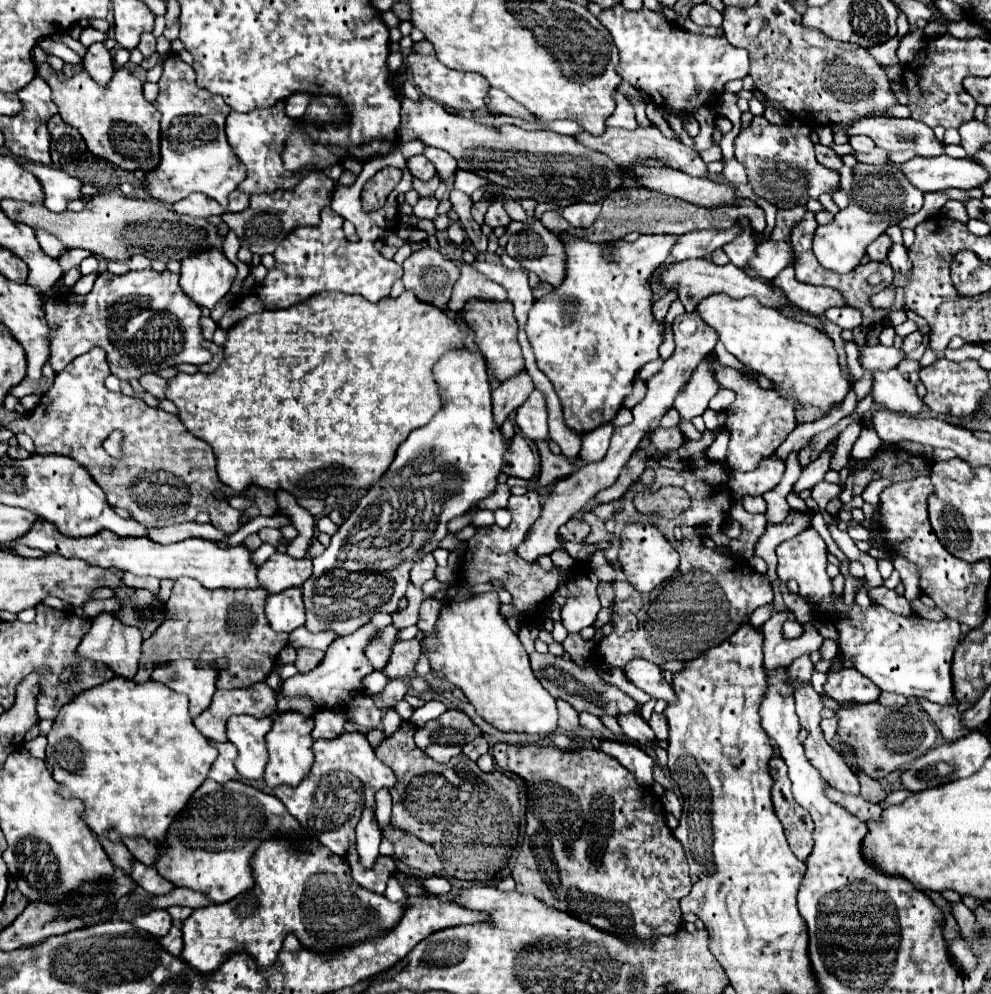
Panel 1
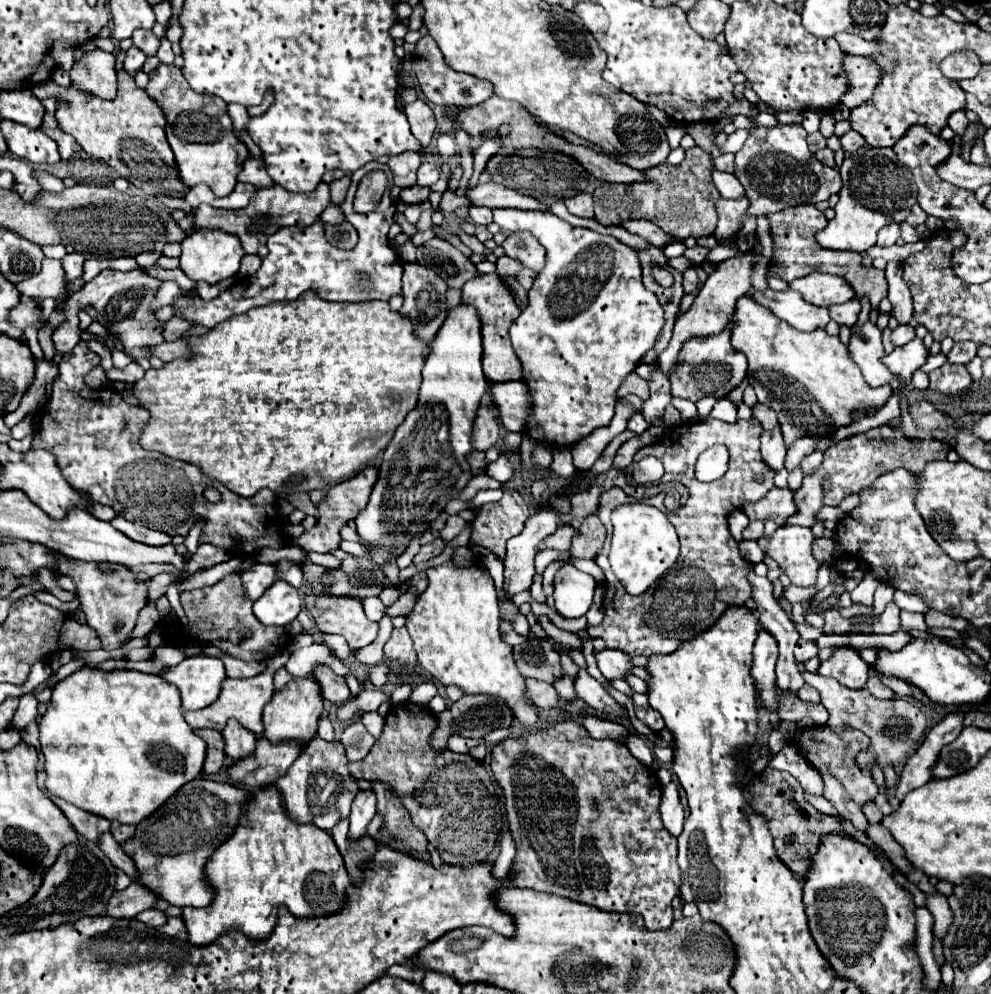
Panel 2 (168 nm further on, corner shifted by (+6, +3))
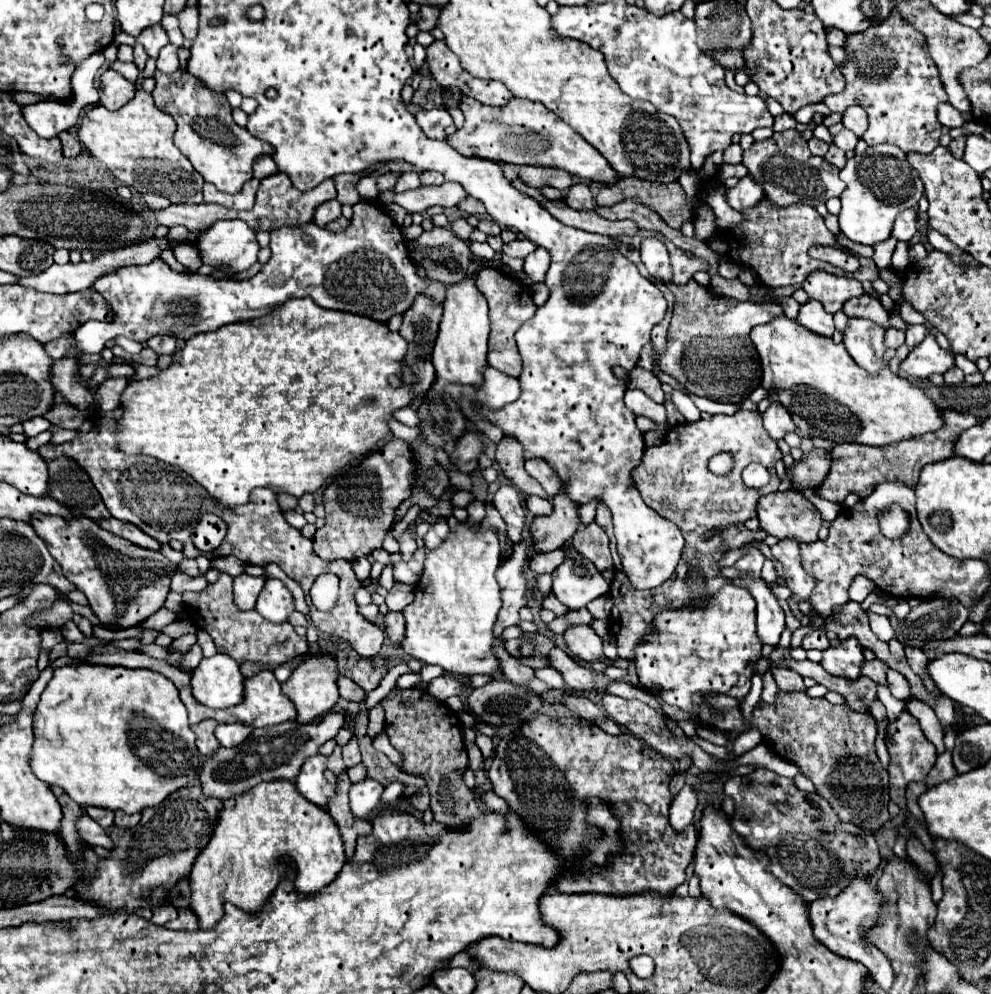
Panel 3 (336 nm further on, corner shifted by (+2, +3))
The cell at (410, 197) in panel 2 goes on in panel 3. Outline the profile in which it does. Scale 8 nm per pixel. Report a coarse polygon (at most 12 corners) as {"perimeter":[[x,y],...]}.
{"perimeter":[[402,172],[394,190],[406,192],[420,186],[416,172]]}

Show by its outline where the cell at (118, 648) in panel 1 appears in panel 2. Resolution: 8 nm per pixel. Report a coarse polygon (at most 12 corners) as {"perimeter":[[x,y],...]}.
{"perimeter":[[60,562],[104,650],[132,638],[146,586],[114,566]]}

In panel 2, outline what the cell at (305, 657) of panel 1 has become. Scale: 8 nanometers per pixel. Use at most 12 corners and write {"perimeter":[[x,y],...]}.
{"perimeter":[[318,664],[310,674],[322,698],[330,704],[350,700],[344,678]]}

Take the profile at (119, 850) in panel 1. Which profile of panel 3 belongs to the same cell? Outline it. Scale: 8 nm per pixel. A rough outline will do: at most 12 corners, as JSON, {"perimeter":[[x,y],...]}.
{"perimeter":[[86,808],[88,816],[102,828],[112,828],[114,812]]}

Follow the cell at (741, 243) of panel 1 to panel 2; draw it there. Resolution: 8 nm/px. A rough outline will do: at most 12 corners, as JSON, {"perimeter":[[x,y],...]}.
{"perimeter":[[748,198],[718,200],[720,244],[734,244]]}

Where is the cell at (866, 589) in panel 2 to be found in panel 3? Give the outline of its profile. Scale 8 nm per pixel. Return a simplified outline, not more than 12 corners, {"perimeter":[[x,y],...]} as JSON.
{"perimeter":[[869,611],[872,632],[878,640],[890,642],[894,630],[886,616]]}

